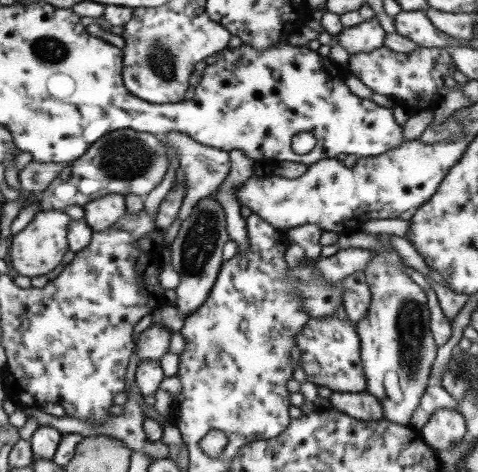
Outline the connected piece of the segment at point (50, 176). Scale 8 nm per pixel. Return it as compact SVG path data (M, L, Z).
M33 160L19 171L20 186L24 190L34 192L34 194L42 194L66 165L68 164L42 163Z

